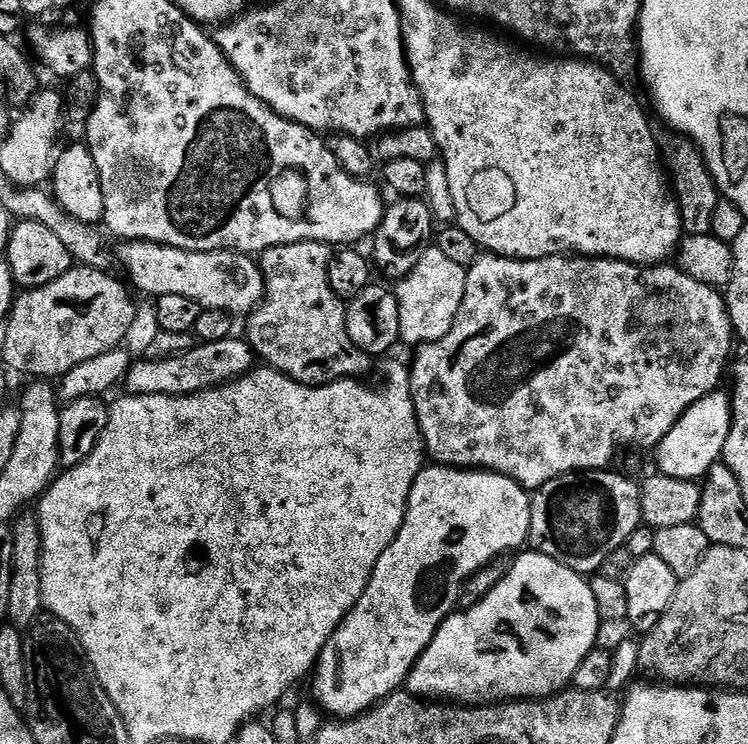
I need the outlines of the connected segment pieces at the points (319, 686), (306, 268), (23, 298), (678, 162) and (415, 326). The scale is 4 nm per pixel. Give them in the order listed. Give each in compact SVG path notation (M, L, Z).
M437 463L421 468L419 474L416 475L414 486L410 490L408 509L404 515L402 526L394 538L394 542L382 554L382 558L378 558L378 566L374 566L372 577L368 580L368 588L362 594L362 598L358 598L356 605L346 614L346 618L338 626L338 630L328 639L319 660L316 662L314 675L311 677L311 680L313 679L312 692L316 695L314 697L315 703L328 716L329 714L332 715L329 717L351 718L368 711L373 704L385 700L393 692L401 691L405 687L408 675L412 673L412 667L416 665L416 660L424 653L426 646L430 646L434 634L440 629L440 624L446 617L452 615L454 609L459 605L460 594L464 591L466 581L478 570L482 570L482 566L486 566L490 561L495 560L497 556L515 553L529 543L528 535L530 534L531 513L532 496L529 489L523 488L519 482L511 480L509 476L503 476L497 472L485 472L483 470L445 468L443 464Z
M303 240L293 244L283 244L267 248L259 257L260 272L264 276L264 299L247 317L248 333L246 339L252 345L252 351L260 356L265 365L283 372L299 384L319 386L332 384L335 380L363 377L363 372L370 364L369 357L364 355L354 342L350 342L350 334L346 334L346 304L330 290L328 281L328 263L333 249L322 242Z
M74 266L66 274L62 274L62 278L46 286L21 291L17 295L16 303L12 305L12 313L3 325L3 363L13 373L21 372L24 376L32 376L28 378L59 378L74 370L74 366L90 362L90 358L98 358L100 354L121 347L136 320L136 308L132 305L133 293L108 275L112 274L99 268Z
M675 130L656 132L656 143L660 150L660 158L667 175L670 177L670 188L674 199L680 207L680 217L684 223L684 231L690 236L707 236L713 231L712 223L716 220L716 207L722 204L720 190L708 173L708 166L700 149L688 137Z
M429 246L418 266L414 266L410 275L403 277L397 284L400 285L395 285L394 291L398 302L401 341L405 345L419 346L446 338L446 334L450 334L450 326L454 326L454 318L458 318L462 294L466 294L466 269L446 258L442 250Z

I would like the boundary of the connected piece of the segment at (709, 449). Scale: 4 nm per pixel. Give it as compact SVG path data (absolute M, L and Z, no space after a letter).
M717 390L711 392L709 396L703 396L698 402L694 402L694 406L690 406L686 410L686 414L682 414L680 421L670 430L670 434L666 434L666 438L662 438L662 442L656 445L654 455L656 455L657 465L655 467L670 478L699 481L710 470L710 466L717 464L723 457L726 438L730 434L731 425L732 402L729 393L724 392L724 390Z

